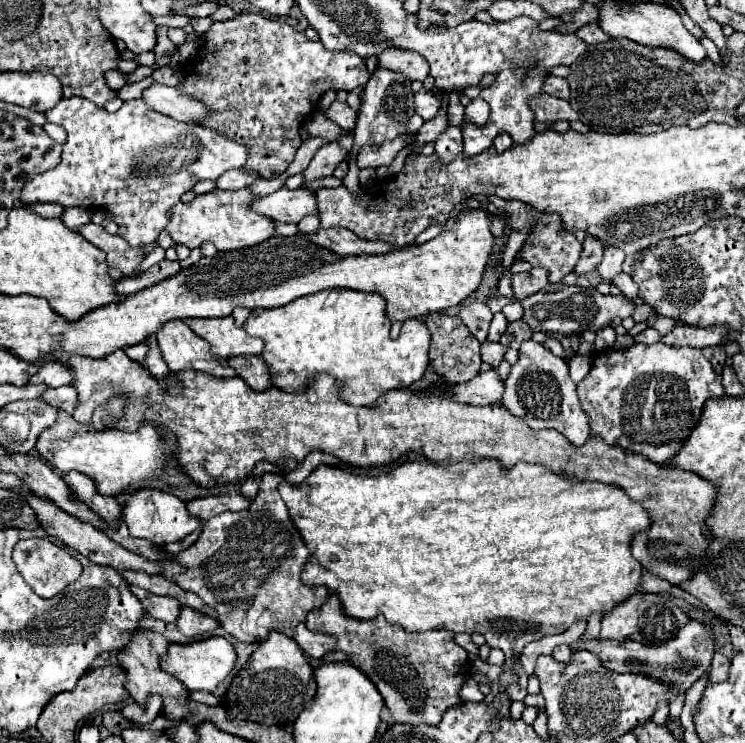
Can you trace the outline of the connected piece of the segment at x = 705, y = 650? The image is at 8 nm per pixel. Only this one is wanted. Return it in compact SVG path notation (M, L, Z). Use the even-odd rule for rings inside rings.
M696 620L678 629L676 639L670 639L664 645L644 645L634 641L610 641L610 639L588 639L588 641L574 641L568 645L570 651L590 651L594 653L602 665L608 669L614 669L616 673L646 673L648 677L654 677L658 681L666 681L668 685L674 685L678 689L678 697L670 701L670 721L678 721L680 711L684 707L684 693L706 673L706 669L712 663L714 655L714 641L710 639L706 627Z

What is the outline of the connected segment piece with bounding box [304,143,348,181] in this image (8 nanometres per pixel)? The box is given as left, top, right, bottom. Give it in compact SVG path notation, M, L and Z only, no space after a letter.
M328 143L328 145L324 145L322 149L316 151L314 159L310 161L308 169L304 171L306 181L320 179L320 177L330 177L332 171L336 169L336 165L346 159L346 155L348 155L348 151L342 149L338 143Z

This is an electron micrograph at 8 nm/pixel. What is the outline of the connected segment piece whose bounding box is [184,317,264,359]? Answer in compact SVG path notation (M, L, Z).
M232 317L222 319L186 319L190 329L210 343L210 351L222 359L236 355L260 355L264 349L262 339L250 337L242 327L234 325Z

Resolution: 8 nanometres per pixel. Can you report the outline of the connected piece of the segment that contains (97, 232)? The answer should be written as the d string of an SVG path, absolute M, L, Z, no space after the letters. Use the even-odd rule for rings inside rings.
M86 223L78 227L78 233L86 237L92 245L102 249L108 255L108 265L120 269L124 275L132 275L138 263L144 259L140 247L130 247L122 237L104 231L102 225Z

